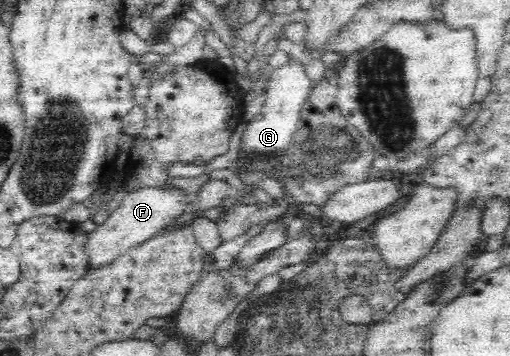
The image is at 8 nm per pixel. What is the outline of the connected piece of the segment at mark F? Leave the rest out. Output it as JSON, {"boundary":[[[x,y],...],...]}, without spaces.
{"boundary":[[[143,188],[126,194],[119,208],[111,212],[107,219],[97,224],[91,232],[84,234],[82,254],[87,272],[106,265],[118,256],[124,255],[130,248],[143,242],[148,236],[166,225],[173,217],[180,215],[189,198],[182,192],[169,192],[160,188]]]}

